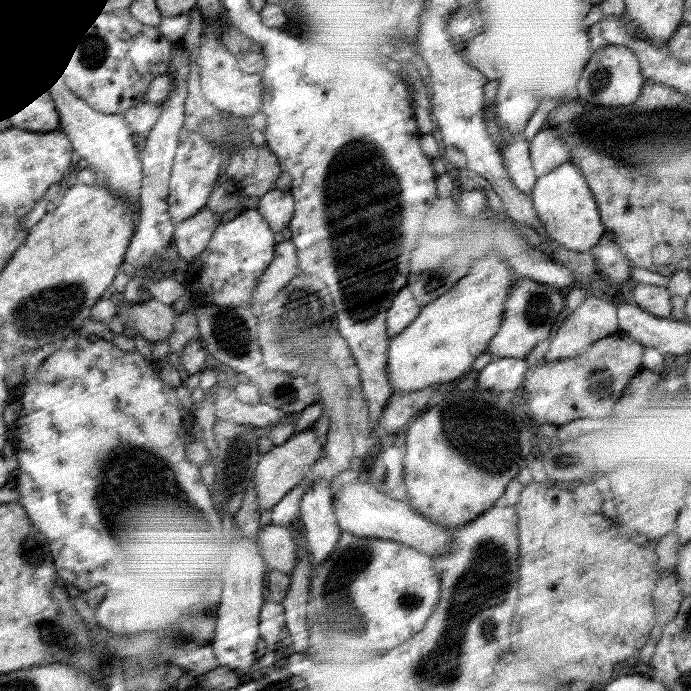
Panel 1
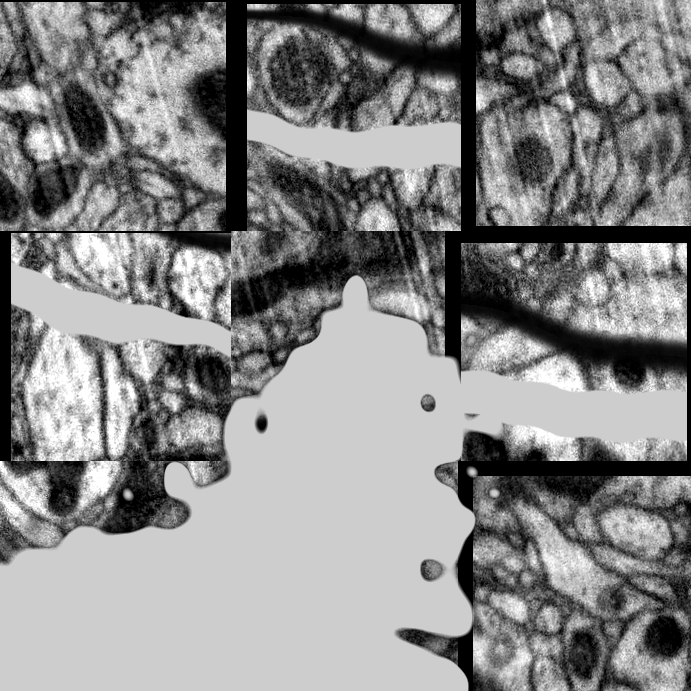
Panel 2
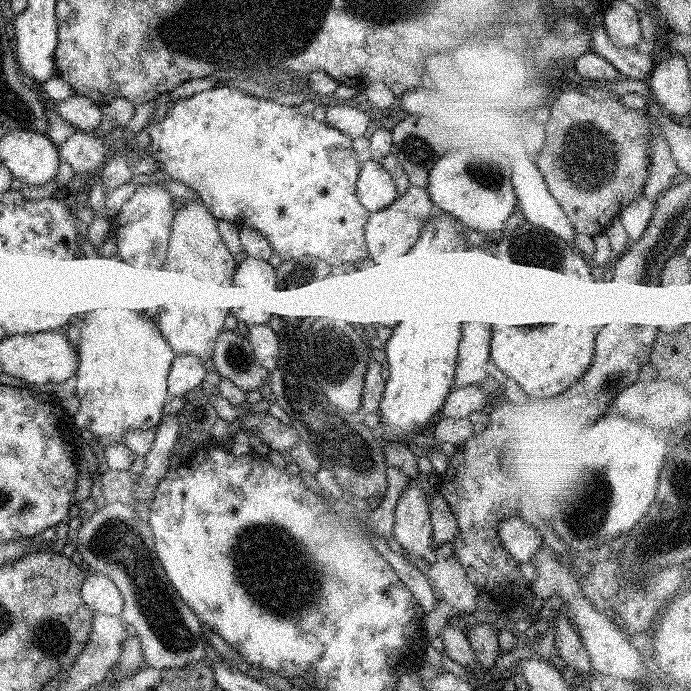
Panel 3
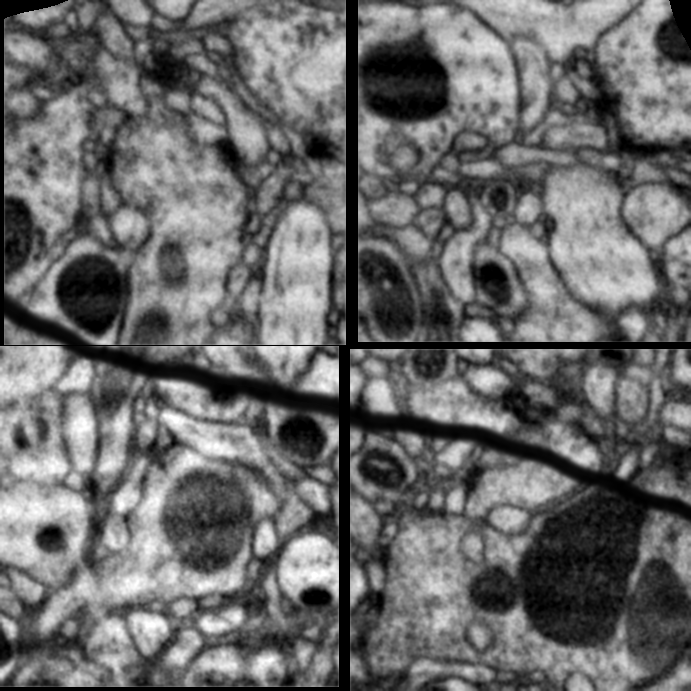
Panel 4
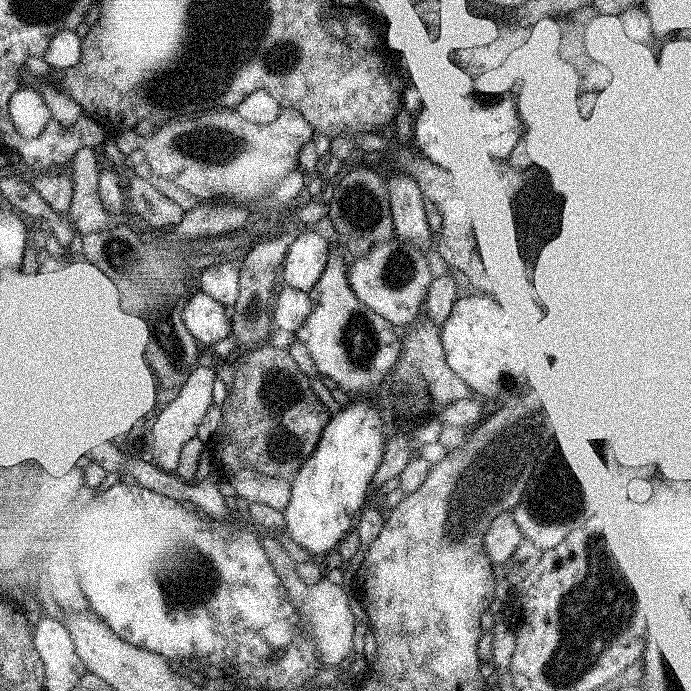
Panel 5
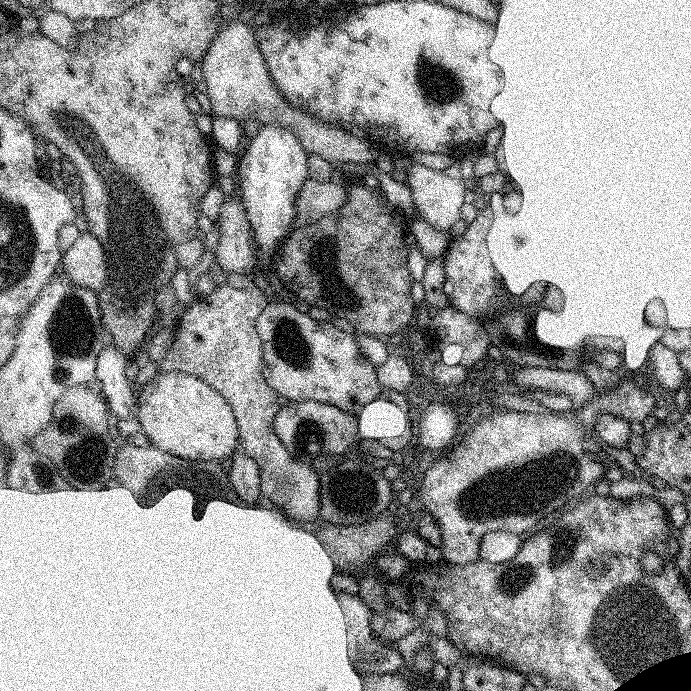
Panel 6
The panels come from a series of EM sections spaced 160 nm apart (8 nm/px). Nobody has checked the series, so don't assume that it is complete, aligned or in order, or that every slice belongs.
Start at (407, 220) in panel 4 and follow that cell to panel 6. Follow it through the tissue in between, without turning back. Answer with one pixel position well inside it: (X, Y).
(315, 200)

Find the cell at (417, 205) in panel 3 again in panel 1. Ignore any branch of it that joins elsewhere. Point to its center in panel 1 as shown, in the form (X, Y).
(403, 309)

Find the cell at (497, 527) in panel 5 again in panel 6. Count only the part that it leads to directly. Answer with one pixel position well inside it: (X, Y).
(84, 263)

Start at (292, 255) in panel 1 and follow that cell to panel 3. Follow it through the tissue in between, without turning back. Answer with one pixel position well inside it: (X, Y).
(264, 342)

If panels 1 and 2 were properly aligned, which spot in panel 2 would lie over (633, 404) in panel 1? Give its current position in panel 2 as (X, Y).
(577, 160)

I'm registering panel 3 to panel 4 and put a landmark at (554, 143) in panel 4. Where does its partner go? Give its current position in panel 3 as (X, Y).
(133, 444)

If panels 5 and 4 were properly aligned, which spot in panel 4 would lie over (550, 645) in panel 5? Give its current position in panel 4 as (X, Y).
(32, 168)

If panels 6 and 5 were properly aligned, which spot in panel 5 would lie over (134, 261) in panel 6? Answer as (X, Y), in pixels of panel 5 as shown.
(479, 505)

